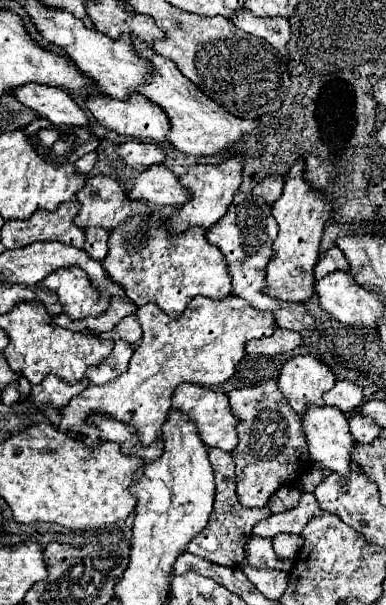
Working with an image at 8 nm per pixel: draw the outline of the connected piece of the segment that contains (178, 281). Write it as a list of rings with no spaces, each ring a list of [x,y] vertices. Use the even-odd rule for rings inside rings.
[[[133,214],[109,230],[109,254],[101,264],[107,276],[125,288],[133,304],[143,306],[155,302],[169,316],[179,316],[195,296],[223,300],[231,294],[227,262],[219,248],[207,242],[205,230],[193,226],[181,234],[171,234],[165,220],[153,214]]]

